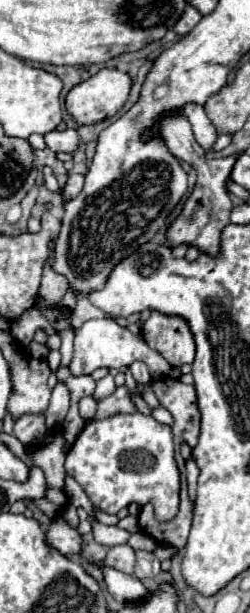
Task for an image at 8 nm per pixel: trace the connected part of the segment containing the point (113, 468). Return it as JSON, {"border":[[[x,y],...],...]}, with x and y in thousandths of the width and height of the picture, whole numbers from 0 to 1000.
{"border":[[[556,670],[532,677],[484,674],[436,684],[404,684],[404,687],[348,687],[268,739],[260,768],[332,794],[364,821],[420,837],[460,840],[524,821],[548,821],[548,824],[604,821],[620,830],[628,850],[684,850],[716,834],[724,775],[716,775],[716,762],[708,762],[700,739],[692,739],[684,697],[628,690],[612,680],[572,677]]]}

